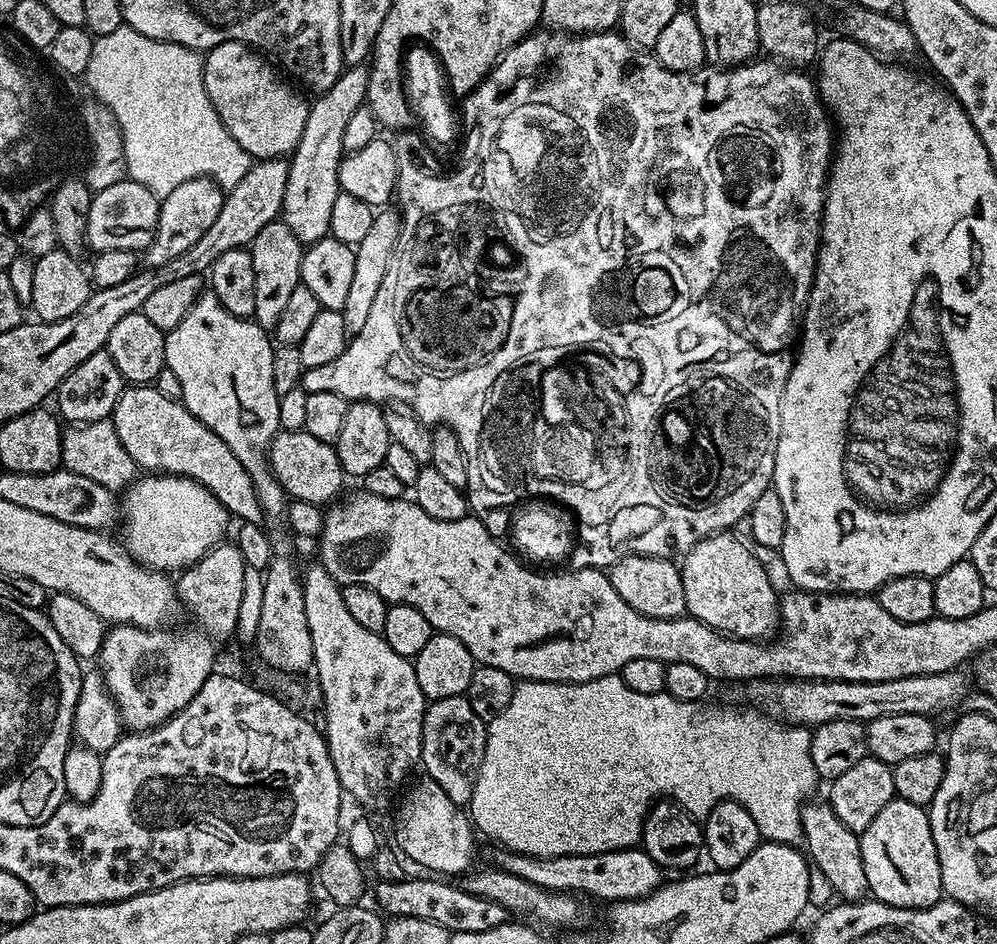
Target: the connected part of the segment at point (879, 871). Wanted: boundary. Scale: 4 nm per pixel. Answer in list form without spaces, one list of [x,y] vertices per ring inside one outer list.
[[[893,798],[889,804],[882,806],[878,818],[874,818],[874,822],[870,822],[870,826],[866,826],[866,830],[859,833],[859,838],[862,866],[866,866],[868,891],[875,899],[899,908],[929,908],[944,896],[938,850],[934,846],[930,818],[925,805]]]

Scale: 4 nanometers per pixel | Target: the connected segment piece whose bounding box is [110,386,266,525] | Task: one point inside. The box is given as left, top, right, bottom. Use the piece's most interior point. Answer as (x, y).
(161, 436)

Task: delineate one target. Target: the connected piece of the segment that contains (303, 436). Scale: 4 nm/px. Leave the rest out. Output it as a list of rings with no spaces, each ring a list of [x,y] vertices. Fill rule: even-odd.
[[[277,432],[272,445],[268,447],[268,464],[272,467],[274,478],[278,478],[293,501],[328,506],[345,491],[346,473],[338,462],[335,447],[314,438],[314,434],[309,432]]]

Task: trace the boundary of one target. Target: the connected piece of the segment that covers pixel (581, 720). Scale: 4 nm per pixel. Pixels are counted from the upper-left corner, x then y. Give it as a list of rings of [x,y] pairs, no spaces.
[[[618,674],[577,684],[538,682],[537,680],[519,681],[518,691],[510,698],[510,706],[506,706],[506,710],[502,710],[498,718],[487,721],[486,724],[488,730],[486,750],[470,805],[470,819],[475,831],[481,837],[489,836],[501,849],[521,852],[527,856],[612,852],[615,848],[635,848],[640,844],[640,835],[644,829],[644,815],[661,798],[675,800],[697,818],[708,816],[709,811],[714,810],[714,806],[718,806],[721,799],[733,800],[746,806],[746,810],[750,810],[750,818],[758,822],[758,830],[765,841],[773,844],[799,845],[804,838],[802,810],[806,803],[805,797],[800,796],[806,795],[808,788],[818,784],[814,762],[810,758],[812,735],[809,729],[799,724],[785,724],[779,720],[773,720],[771,716],[752,706],[732,709],[723,708],[720,704],[707,704],[678,702],[678,698],[668,695],[665,691],[658,694],[638,694],[638,690],[630,690],[630,686],[626,686]]]

